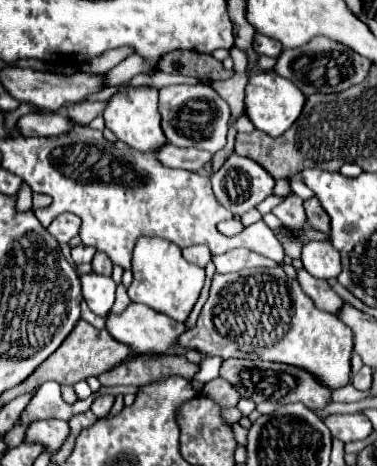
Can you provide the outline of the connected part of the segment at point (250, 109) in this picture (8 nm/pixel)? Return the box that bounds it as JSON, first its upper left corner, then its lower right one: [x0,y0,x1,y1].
[245,73,305,137]

